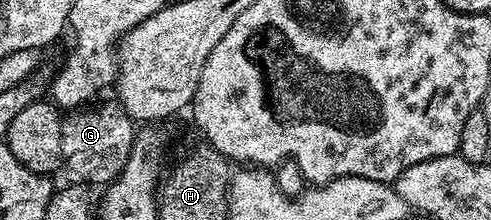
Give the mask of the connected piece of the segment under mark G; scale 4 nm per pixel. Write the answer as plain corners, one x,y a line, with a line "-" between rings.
119,101
106,102
94,110
80,108
69,111
62,119
63,181
70,185
101,186
117,179
128,161
136,124

